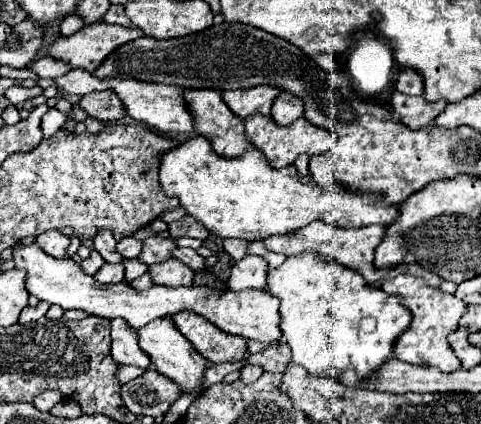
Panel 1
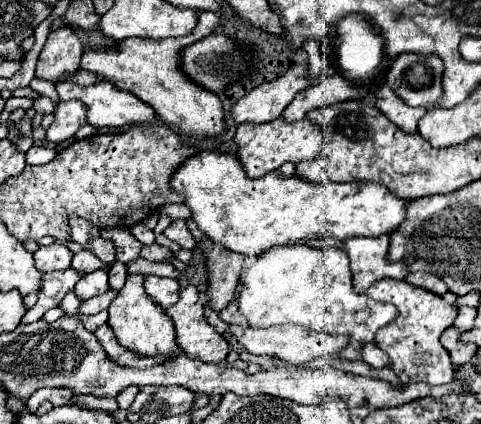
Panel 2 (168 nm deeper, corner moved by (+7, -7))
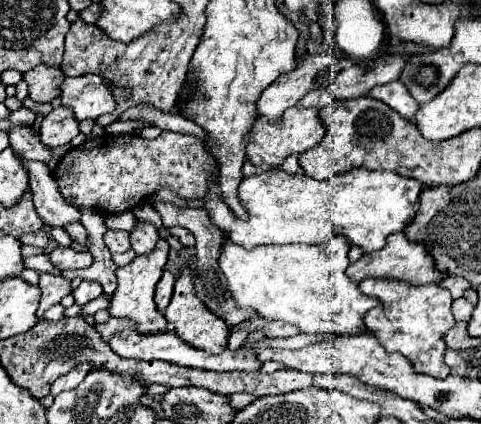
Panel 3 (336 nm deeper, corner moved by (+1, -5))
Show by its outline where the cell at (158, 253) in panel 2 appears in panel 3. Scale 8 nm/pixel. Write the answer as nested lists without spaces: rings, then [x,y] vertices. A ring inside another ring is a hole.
[[[138,222],[138,226],[130,232],[132,234],[132,250],[136,254],[148,254],[148,250],[154,250],[160,234],[152,228],[152,224]]]

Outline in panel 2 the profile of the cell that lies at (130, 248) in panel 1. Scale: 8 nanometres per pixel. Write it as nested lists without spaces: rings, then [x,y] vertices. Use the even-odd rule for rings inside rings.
[[[92,238],[88,240],[88,250],[100,258],[104,264],[110,264],[116,260],[114,256],[114,244],[110,240],[104,240],[104,238]]]

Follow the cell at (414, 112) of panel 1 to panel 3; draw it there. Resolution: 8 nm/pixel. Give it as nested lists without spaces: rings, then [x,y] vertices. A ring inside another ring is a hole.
[[[400,80],[376,86],[374,90],[370,90],[370,98],[386,102],[392,110],[396,110],[398,114],[402,114],[404,118],[410,118],[410,120],[414,120],[414,114],[420,108],[420,104],[414,102],[414,98],[408,94],[406,86]]]

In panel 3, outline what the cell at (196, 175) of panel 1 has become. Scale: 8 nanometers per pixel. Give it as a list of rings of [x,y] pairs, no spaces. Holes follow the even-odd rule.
[[[272,168],[258,176],[248,176],[240,182],[242,206],[250,214],[248,220],[238,220],[238,216],[224,206],[222,192],[218,190],[216,174],[210,176],[210,192],[204,200],[204,208],[210,214],[214,226],[218,226],[228,240],[244,248],[256,248],[262,244],[324,244],[332,234],[342,234],[350,244],[360,246],[364,252],[376,252],[386,244],[386,238],[394,232],[406,228],[412,222],[418,206],[418,194],[422,192],[422,184],[414,178],[404,178],[394,172],[370,172],[364,168],[350,170],[350,174],[336,174],[330,180],[314,180],[304,174],[288,174],[280,168]]]

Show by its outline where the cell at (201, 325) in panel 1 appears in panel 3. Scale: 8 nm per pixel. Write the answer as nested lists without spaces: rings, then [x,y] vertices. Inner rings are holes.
[[[182,270],[180,278],[174,284],[174,294],[172,300],[166,308],[166,320],[174,326],[174,332],[186,340],[190,346],[206,350],[208,354],[218,354],[222,350],[226,350],[228,346],[228,326],[226,322],[222,322],[222,318],[214,316],[210,310],[206,310],[206,306],[198,300],[196,292],[194,292],[194,282],[192,282],[192,274],[190,270]]]

